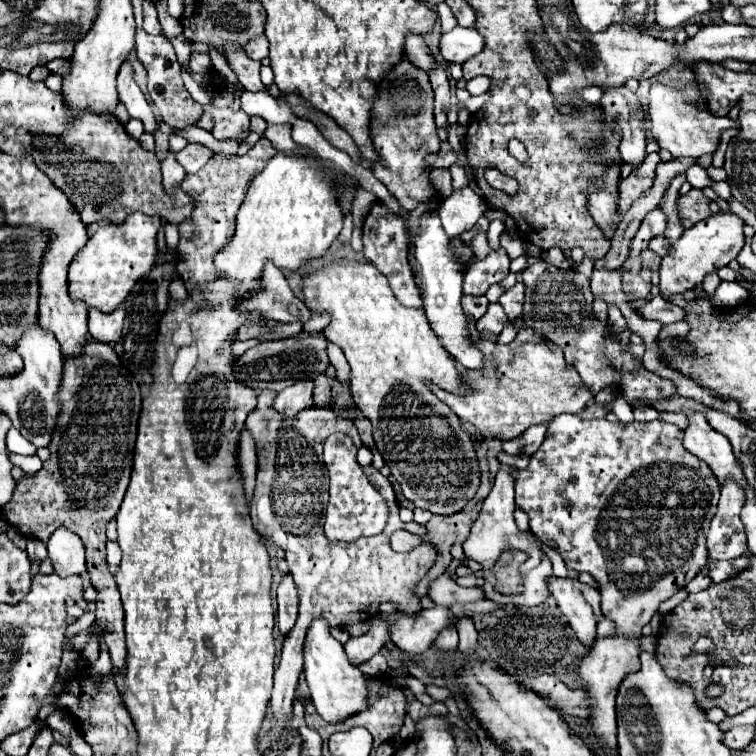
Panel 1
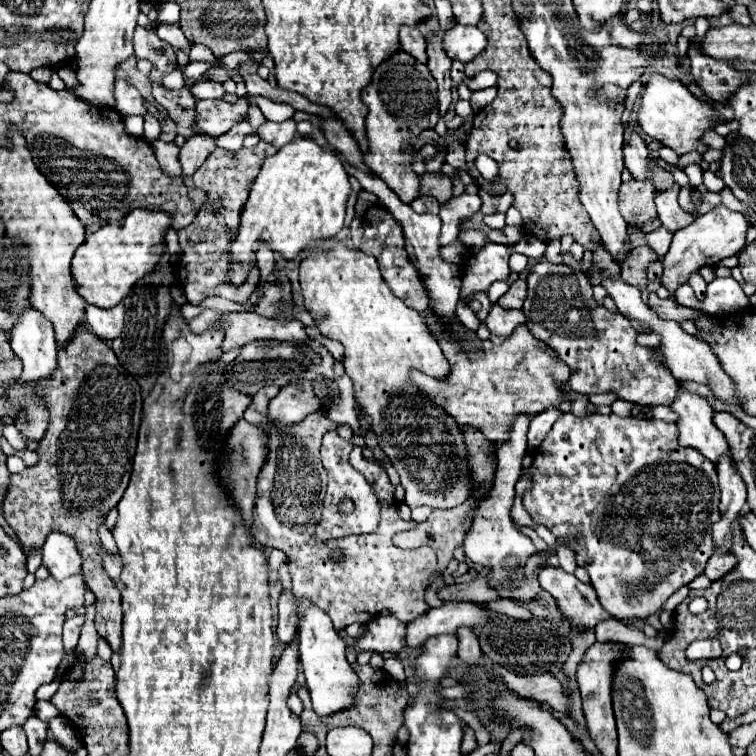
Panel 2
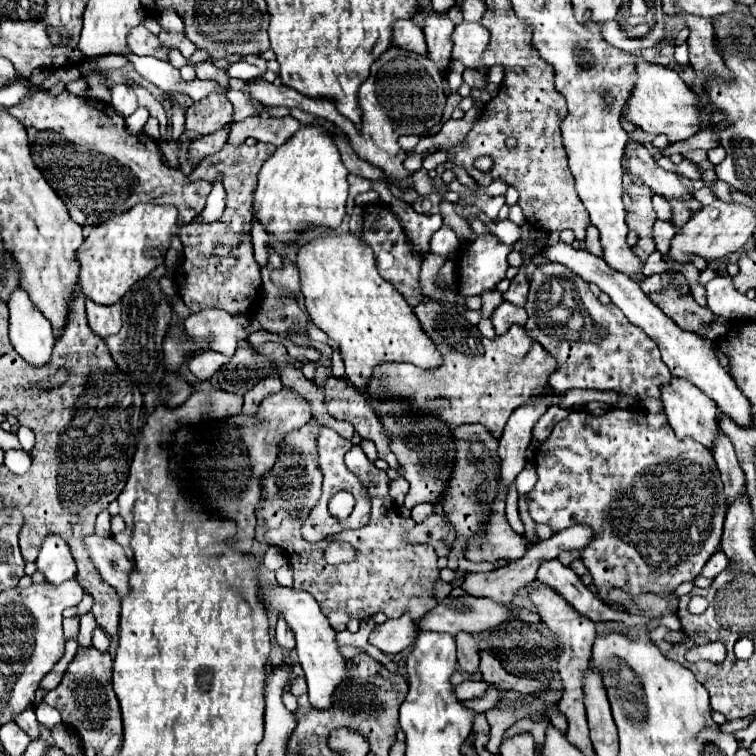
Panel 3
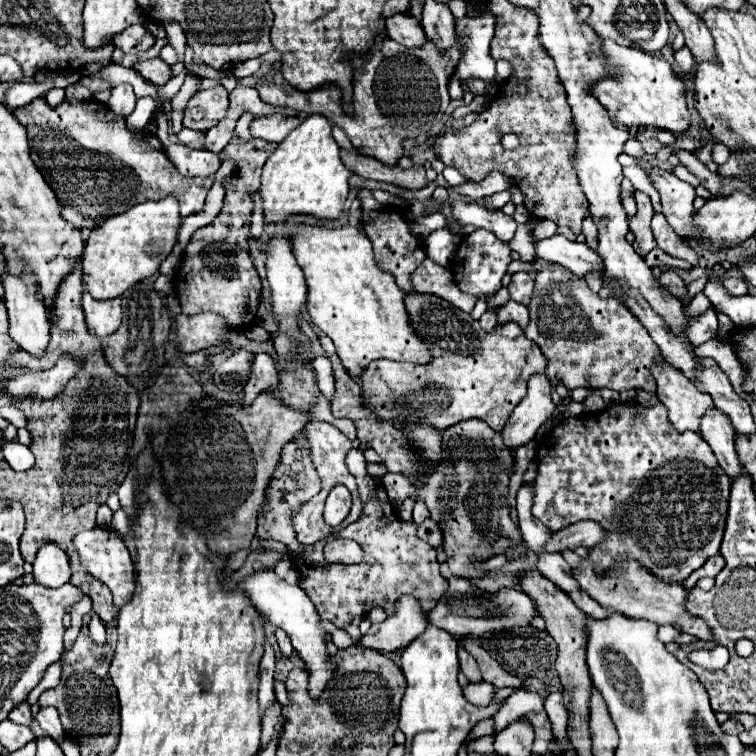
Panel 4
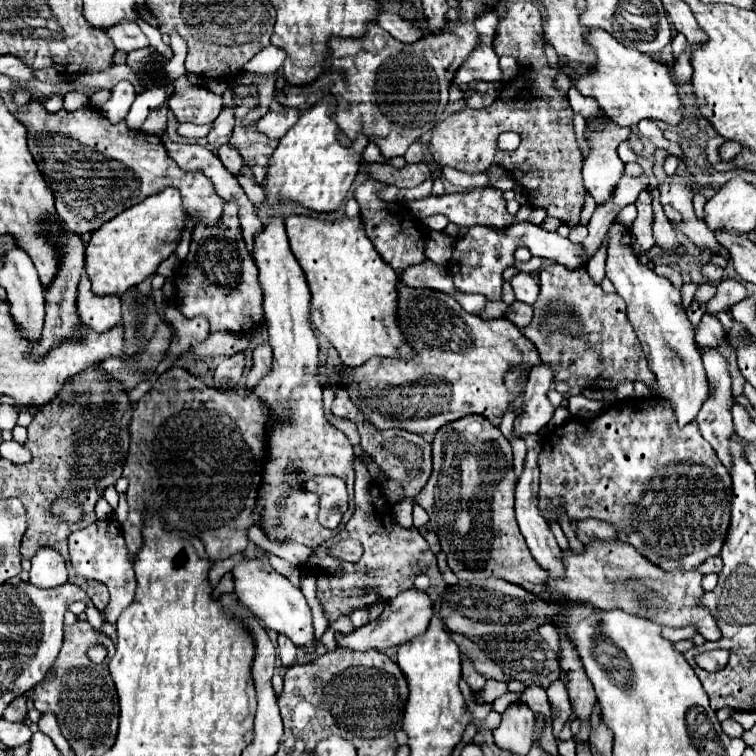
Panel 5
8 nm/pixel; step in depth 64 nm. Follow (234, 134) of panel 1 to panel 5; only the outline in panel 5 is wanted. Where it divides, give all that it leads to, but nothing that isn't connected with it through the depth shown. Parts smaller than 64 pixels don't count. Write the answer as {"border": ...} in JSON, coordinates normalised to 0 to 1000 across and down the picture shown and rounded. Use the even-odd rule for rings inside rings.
{"border":[[[246,101],[230,106],[230,124],[222,132],[222,140],[235,161],[254,164],[278,164],[294,148],[294,127],[280,124],[270,114],[249,111]]]}

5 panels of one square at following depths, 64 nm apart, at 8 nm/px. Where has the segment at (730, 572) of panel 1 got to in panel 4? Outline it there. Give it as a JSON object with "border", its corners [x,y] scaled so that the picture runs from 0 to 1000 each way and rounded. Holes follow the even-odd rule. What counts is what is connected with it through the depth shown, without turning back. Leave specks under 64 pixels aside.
{"border":[[[947,733],[944,738],[937,738],[934,746],[929,751],[923,751],[921,757],[915,757],[910,765],[918,765],[918,772],[921,772],[929,762],[947,762],[955,751],[958,751],[958,738],[952,733]]]}

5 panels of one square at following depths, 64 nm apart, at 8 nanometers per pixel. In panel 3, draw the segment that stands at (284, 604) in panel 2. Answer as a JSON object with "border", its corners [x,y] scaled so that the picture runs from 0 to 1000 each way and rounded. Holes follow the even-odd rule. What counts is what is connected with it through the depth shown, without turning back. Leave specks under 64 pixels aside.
{"border":[[[368,820],[368,825],[365,825],[365,849],[368,849],[370,857],[376,857],[376,860],[386,860],[386,857],[389,857],[386,833],[376,825],[376,820]]]}

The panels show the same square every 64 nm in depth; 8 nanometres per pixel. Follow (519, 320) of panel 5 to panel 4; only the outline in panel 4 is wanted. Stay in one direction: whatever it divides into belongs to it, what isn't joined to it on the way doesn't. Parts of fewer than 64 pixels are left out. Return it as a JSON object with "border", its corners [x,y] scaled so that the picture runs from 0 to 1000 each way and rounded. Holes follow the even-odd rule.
{"border":[[[675,397],[675,399],[667,402],[667,405],[661,407],[661,413],[659,413],[659,429],[667,429],[667,426],[683,426],[688,434],[696,434],[698,426],[701,426],[698,405]]]}

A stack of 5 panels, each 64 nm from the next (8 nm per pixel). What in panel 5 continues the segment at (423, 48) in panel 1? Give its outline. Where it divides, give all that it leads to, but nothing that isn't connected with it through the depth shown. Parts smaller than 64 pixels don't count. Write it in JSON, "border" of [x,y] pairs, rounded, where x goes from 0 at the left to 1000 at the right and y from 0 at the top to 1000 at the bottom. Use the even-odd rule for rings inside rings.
{"border":[[[505,16],[500,21],[500,32],[513,42],[519,45],[524,53],[532,53],[532,56],[550,56],[556,53],[556,42],[550,42],[550,37],[545,37],[537,26],[532,26],[526,19],[516,19],[516,16]]]}

